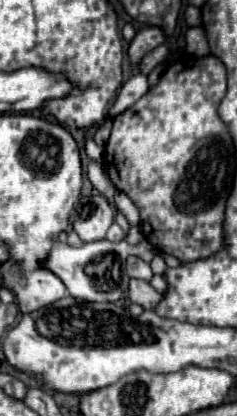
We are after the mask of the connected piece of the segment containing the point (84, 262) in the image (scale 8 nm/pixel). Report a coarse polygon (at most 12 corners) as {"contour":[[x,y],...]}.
{"contour":[[54,242],[44,266],[70,296],[116,302],[150,242]]}

